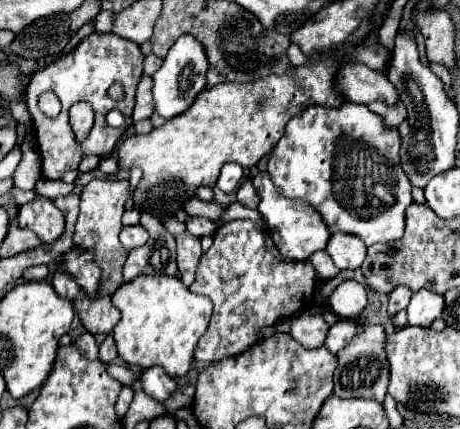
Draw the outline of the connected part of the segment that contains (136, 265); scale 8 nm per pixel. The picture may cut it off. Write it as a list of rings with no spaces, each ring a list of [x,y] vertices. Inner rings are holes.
[[[142,211],[140,223],[148,229],[150,239],[142,247],[130,251],[124,263],[124,281],[132,281],[138,275],[176,275],[178,267],[174,237],[148,211]]]

